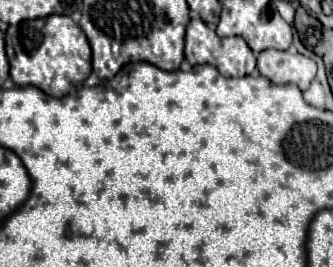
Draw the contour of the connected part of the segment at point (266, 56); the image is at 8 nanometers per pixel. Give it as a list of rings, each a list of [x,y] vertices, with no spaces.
[[[265,49],[257,57],[257,69],[263,77],[271,79],[277,85],[293,83],[301,91],[305,91],[311,83],[311,79],[317,73],[317,65],[313,59],[291,53],[291,51],[277,51],[277,49]]]

